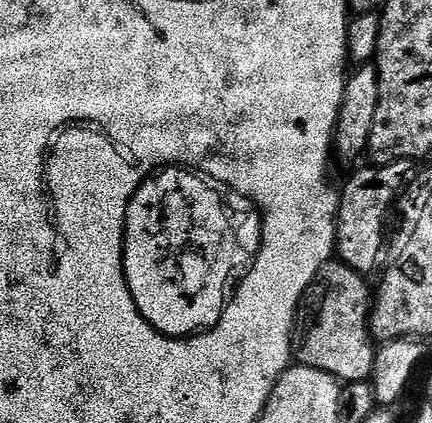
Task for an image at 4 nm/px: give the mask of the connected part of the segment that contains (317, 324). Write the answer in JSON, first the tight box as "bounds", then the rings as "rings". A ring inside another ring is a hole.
{"bounds":[295,260,377,384],"rings":[[[329,260],[318,271],[302,299],[303,313],[316,319],[295,347],[299,365],[318,368],[344,384],[371,379],[377,347],[370,333],[370,286],[364,282],[365,275],[339,260]]]}

